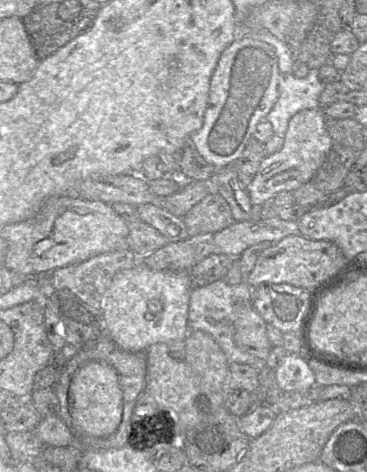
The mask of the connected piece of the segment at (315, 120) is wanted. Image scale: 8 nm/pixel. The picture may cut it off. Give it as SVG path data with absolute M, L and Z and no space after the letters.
M321 108L299 111L290 119L282 149L262 160L255 178L246 187L252 205L269 201L279 192L295 191L315 176L331 149L325 119Z

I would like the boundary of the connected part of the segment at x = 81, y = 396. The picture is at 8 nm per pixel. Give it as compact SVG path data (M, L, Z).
M89 361L72 376L68 391L69 412L79 433L90 437L107 437L113 434L122 420L123 394L119 375L110 365Z

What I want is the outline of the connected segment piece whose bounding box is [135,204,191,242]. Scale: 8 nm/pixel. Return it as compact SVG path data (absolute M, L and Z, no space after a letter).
M153 204L135 206L140 221L157 229L169 242L178 242L188 239L191 235L183 218L175 216Z

